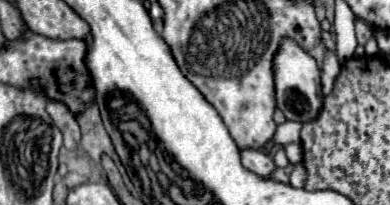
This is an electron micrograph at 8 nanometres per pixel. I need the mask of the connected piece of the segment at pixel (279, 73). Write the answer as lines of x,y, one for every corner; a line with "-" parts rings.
290,38
282,40
278,52
274,54
274,88
276,88
276,108
284,112
286,120
310,122
324,102
320,68
316,60
298,44
294,44
294,40

